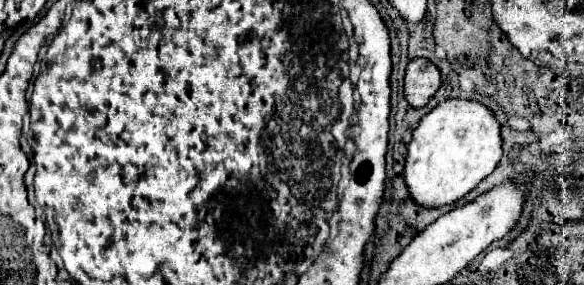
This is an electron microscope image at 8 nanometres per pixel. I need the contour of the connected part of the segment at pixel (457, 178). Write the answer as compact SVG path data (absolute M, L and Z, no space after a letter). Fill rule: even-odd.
M446 99L438 103L428 115L424 115L412 135L406 155L404 179L410 191L410 197L424 207L442 207L462 199L472 191L484 177L488 177L502 157L502 135L496 115L478 101L470 99Z

